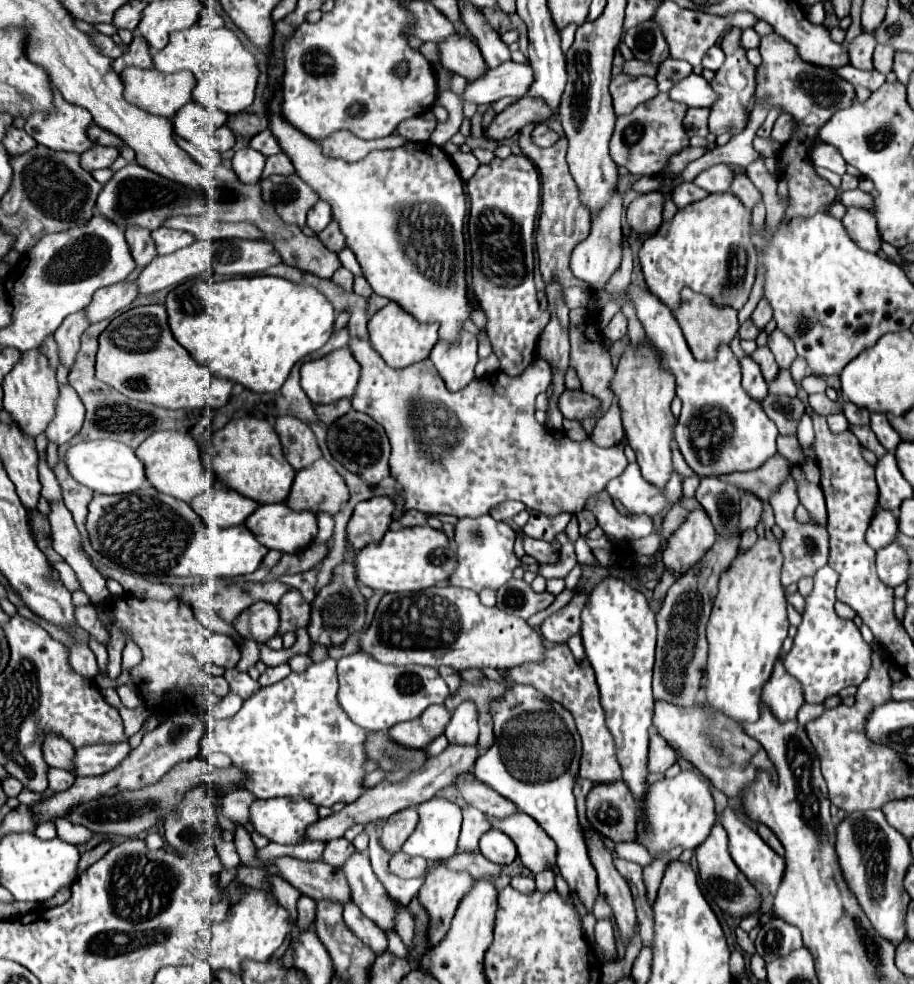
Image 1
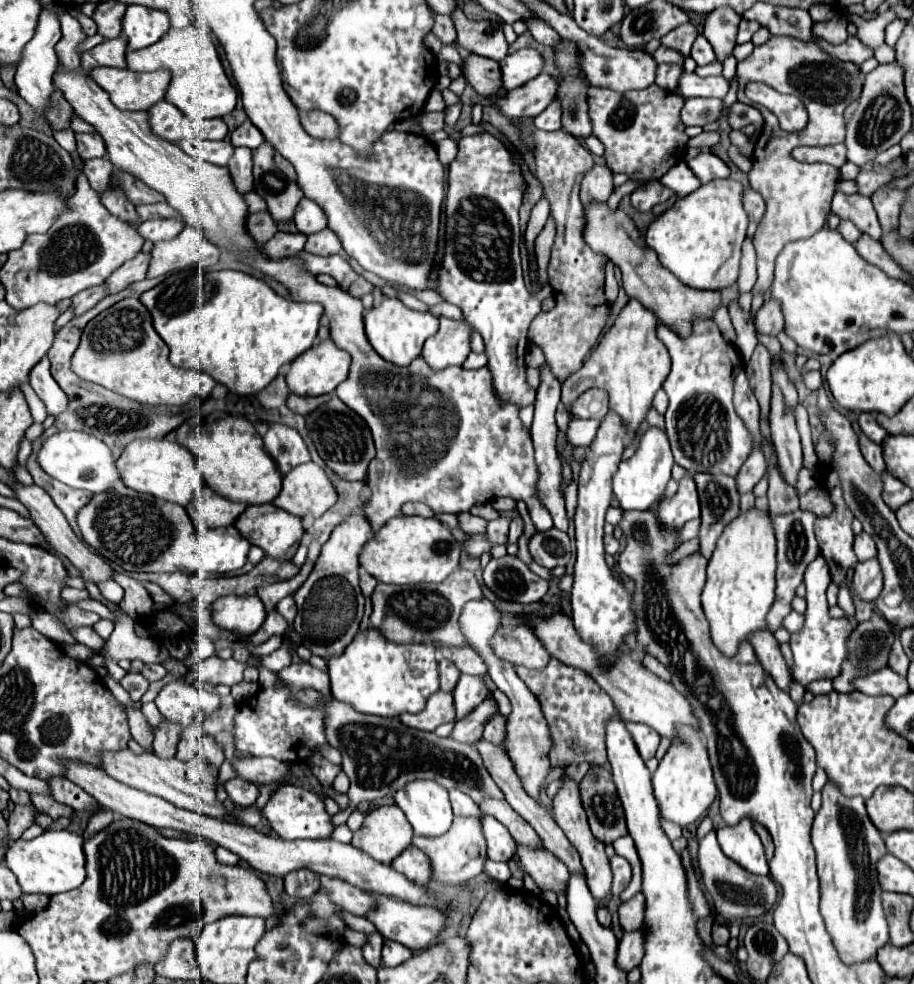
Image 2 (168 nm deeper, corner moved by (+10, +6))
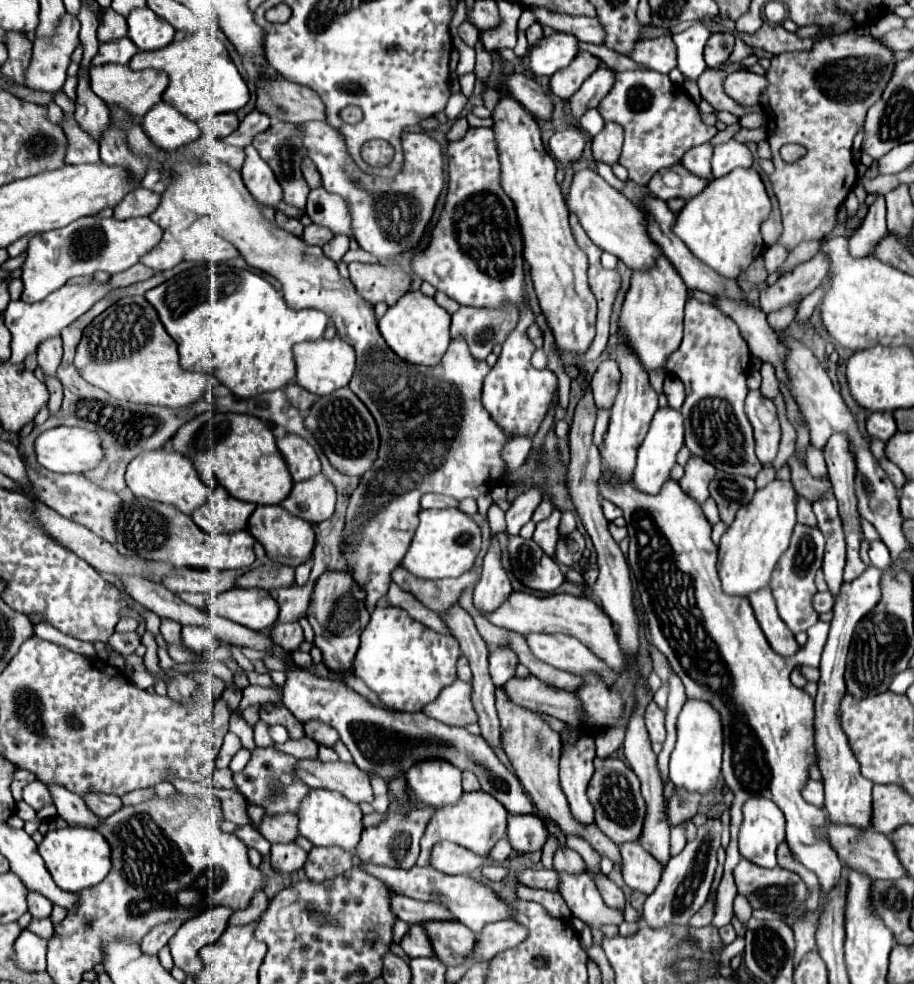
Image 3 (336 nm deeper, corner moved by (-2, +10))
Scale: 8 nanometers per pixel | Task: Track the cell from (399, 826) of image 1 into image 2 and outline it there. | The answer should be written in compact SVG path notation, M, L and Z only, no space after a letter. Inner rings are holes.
M384 805L372 809L362 827L354 833L352 845L370 853L376 861L390 863L412 841L410 825L398 805Z

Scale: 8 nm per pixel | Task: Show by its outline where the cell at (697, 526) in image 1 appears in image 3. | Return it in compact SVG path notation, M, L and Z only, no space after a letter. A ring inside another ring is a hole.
M692 455L684 467L684 477L680 479L680 485L686 493L692 493L692 497L698 503L704 503L708 499L708 483L714 479L716 469L714 465L706 463L702 457Z

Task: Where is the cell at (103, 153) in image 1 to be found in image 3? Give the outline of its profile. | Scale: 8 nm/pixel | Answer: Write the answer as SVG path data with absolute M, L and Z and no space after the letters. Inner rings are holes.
M88 69L78 71L78 89L76 89L76 121L80 127L90 133L94 139L100 141L102 131L110 123L110 109L108 105L96 97L96 93L90 89L88 81Z

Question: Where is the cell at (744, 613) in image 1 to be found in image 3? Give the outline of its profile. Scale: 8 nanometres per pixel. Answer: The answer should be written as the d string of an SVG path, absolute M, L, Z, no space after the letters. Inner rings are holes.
M774 479L766 487L758 489L742 509L738 509L734 523L718 543L718 573L726 593L748 597L752 591L768 587L780 555L788 549L788 541L796 525L796 503L798 495L792 481Z

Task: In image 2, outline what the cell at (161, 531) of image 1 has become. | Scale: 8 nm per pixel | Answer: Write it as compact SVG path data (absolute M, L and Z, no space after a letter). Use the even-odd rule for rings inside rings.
M130 487L124 491L108 491L94 495L86 507L78 513L78 527L84 541L104 559L116 563L124 571L206 571L206 573L230 573L246 563L250 543L238 533L234 525L208 529L206 537L200 537L194 529L186 509L178 503L170 503L148 493L138 493Z

